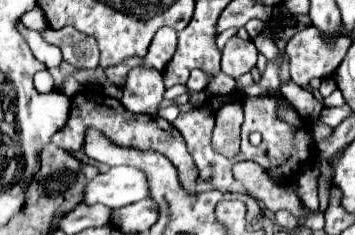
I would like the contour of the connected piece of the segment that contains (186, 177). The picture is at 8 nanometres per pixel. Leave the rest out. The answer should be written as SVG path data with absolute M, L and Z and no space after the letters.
M107 96L107 102L101 102L101 104L75 104L75 98L73 98L73 104L71 104L71 114L69 114L69 120L67 124L51 138L51 142L59 148L65 148L65 150L81 150L83 148L83 136L85 136L85 130L87 128L97 128L101 130L105 136L109 136L113 142L117 144L123 144L123 146L133 146L133 148L139 148L139 150L157 150L161 154L165 154L177 168L179 172L179 180L183 184L183 188L187 192L195 192L195 178L197 178L197 168L185 148L185 140L183 136L167 122L163 120L161 116L151 116L151 114L131 114L123 108L123 104L115 98L109 98Z

